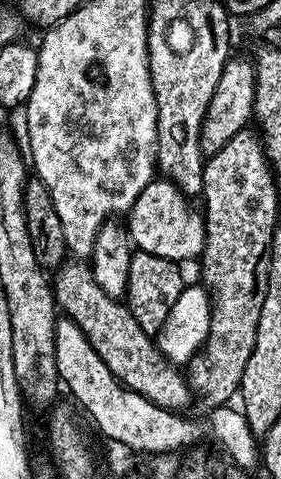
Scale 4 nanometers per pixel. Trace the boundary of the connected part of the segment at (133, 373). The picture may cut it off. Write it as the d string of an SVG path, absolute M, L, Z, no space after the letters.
M65 261L55 271L54 293L56 305L62 311L63 317L72 320L82 330L94 352L98 352L98 356L104 361L106 368L110 368L120 385L138 392L164 410L187 411L187 406L194 402L194 395L181 367L169 362L160 353L155 341L149 334L142 332L138 320L134 320L127 305L108 297L99 288L91 269L83 261Z

